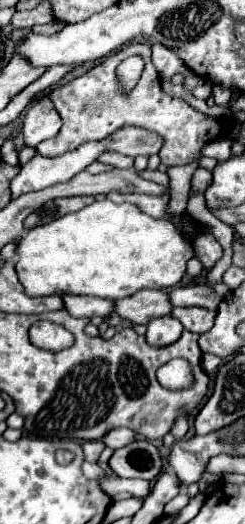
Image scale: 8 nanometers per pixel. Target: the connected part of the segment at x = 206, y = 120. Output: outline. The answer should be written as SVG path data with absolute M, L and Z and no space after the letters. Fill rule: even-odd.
M132 42L118 52L106 56L98 66L82 74L80 78L68 82L66 86L58 86L50 92L48 96L54 102L56 112L62 118L62 128L60 132L44 140L42 144L36 146L36 150L42 156L60 156L68 150L76 150L80 144L88 140L102 140L110 136L112 132L124 128L124 126L138 126L144 130L152 130L164 138L164 146L160 150L160 160L164 166L178 166L192 162L200 156L200 150L206 142L222 136L222 126L216 118L206 116L194 108L190 108L188 102L182 98L174 98L166 92L162 92L160 76L150 60L150 46L144 42ZM128 56L142 56L146 62L146 68L130 96L118 94L118 80L116 80L116 66Z

